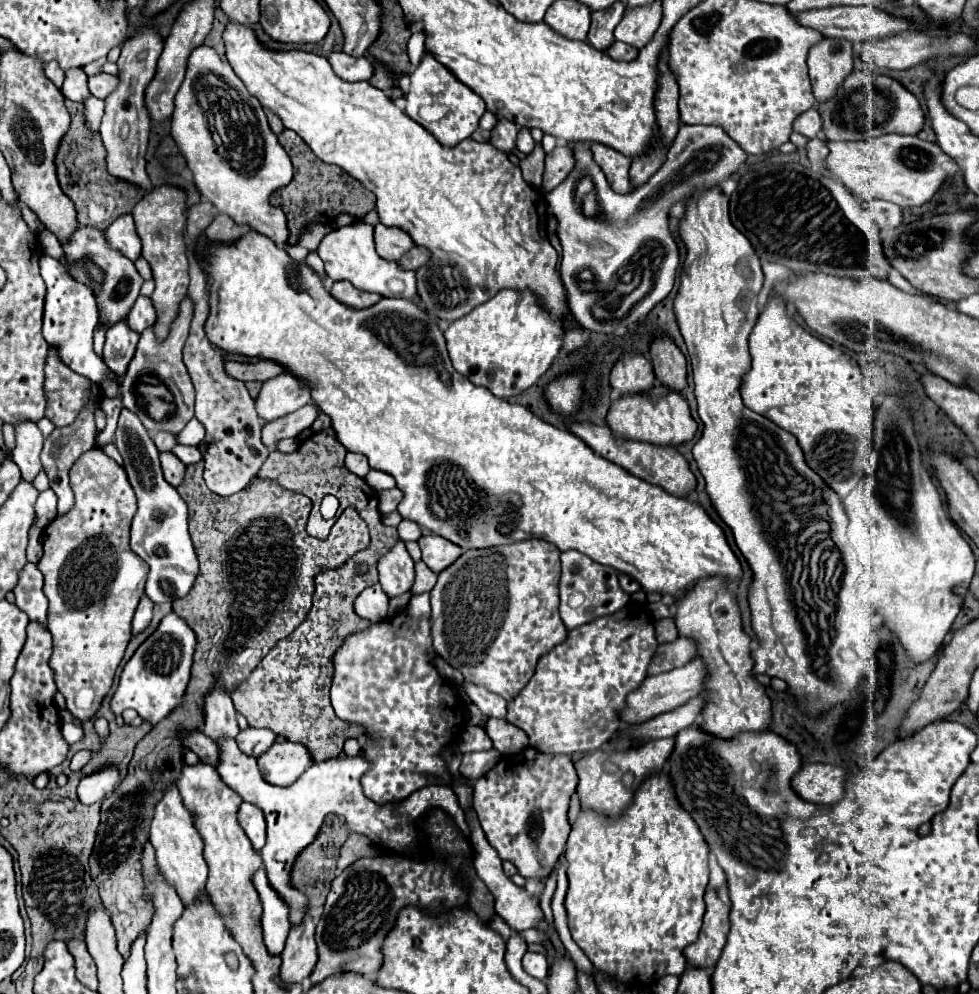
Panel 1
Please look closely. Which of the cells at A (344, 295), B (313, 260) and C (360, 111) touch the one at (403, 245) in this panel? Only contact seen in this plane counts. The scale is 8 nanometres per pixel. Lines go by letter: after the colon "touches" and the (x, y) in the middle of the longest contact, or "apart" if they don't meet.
A: apart
B: apart
C: touches (400, 230)

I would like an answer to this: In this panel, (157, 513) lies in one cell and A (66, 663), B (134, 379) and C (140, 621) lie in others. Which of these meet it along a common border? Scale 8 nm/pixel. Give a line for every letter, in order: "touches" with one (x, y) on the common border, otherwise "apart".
A: touches (130, 529)
B: touches (144, 425)
C: touches (150, 599)

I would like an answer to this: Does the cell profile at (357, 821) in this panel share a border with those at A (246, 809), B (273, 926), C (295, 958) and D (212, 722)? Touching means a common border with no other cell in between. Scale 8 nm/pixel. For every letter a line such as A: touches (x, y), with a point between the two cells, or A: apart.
A: touches (264, 820)
B: touches (279, 895)
C: touches (302, 919)
D: touches (226, 738)

